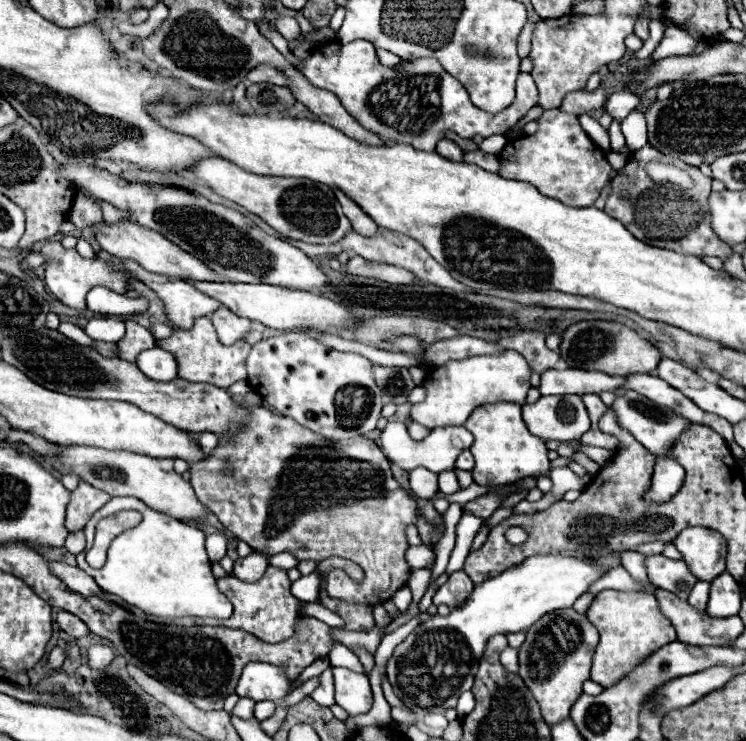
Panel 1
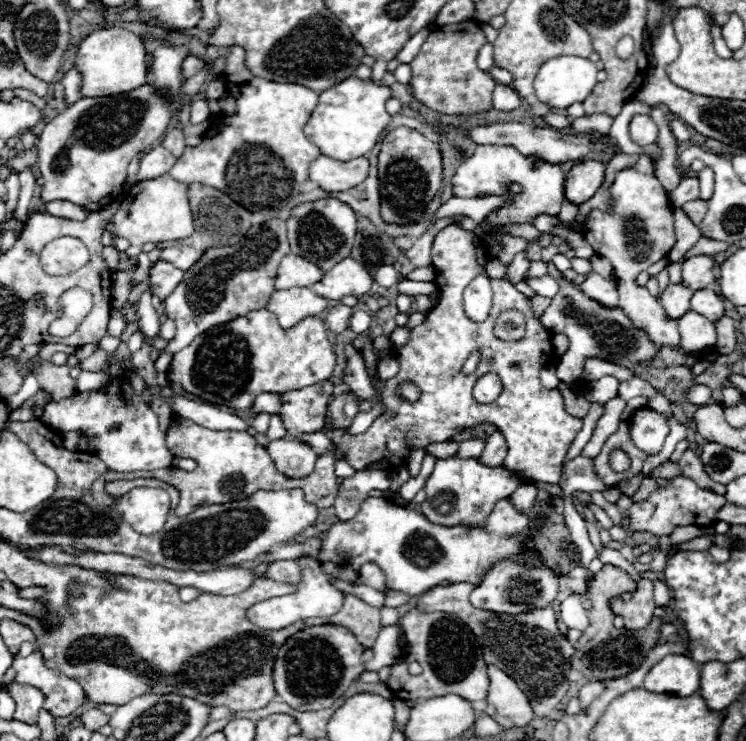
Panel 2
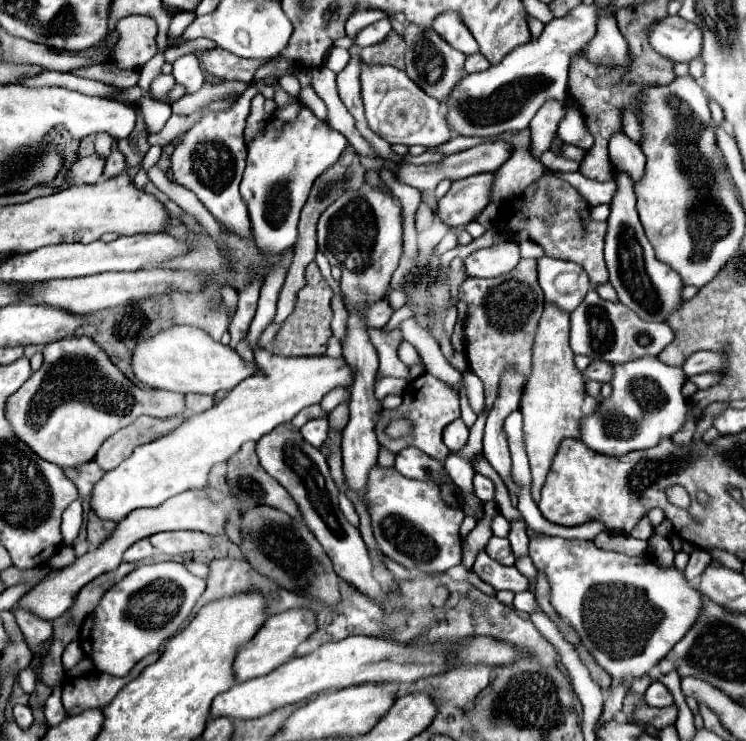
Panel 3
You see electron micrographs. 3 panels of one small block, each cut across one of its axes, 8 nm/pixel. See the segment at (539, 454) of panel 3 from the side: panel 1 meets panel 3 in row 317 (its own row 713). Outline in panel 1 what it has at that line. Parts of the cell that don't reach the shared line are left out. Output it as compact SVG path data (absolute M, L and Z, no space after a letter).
M562 608L548 612L526 632L526 642L520 648L520 678L530 688L540 704L542 716L548 724L570 716L570 708L582 694L582 684L590 678L592 654L598 646L598 630L588 622L586 614L574 612L574 608Z

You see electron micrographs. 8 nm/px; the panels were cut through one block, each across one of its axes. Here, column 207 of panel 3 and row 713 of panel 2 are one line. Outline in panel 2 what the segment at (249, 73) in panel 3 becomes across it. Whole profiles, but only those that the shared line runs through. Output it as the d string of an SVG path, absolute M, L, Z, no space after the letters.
M32 652L26 658L18 656L12 668L16 670L14 682L38 688L46 696L46 710L54 716L72 714L86 696L74 678L46 668L40 652Z

